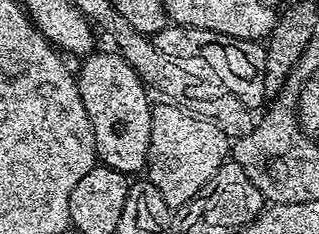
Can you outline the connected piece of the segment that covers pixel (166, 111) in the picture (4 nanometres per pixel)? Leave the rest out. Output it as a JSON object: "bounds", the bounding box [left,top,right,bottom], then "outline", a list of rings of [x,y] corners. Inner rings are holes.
{"bounds":[144,104,232,207],"outline":[[[158,104],[153,106],[152,135],[144,173],[156,191],[164,195],[164,203],[179,207],[207,188],[209,181],[231,156],[232,141],[219,125],[205,117],[196,117],[179,105]]]}

